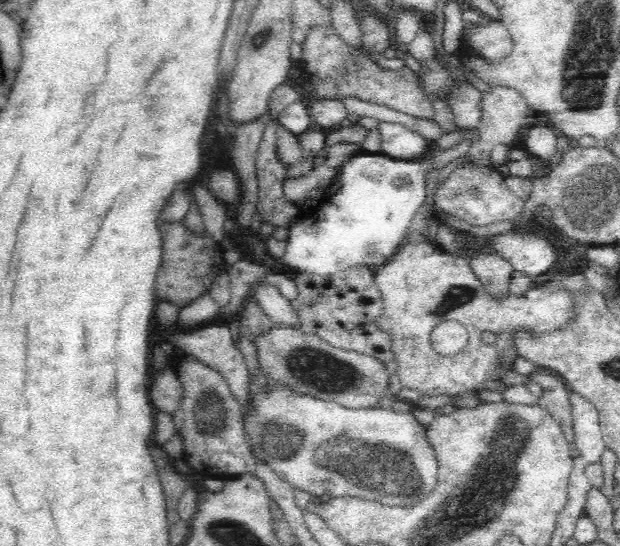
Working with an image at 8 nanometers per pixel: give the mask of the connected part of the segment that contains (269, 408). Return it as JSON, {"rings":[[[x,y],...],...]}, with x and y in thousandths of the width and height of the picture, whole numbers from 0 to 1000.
{"rings":[[[435,700],[435,718],[423,722],[423,718],[406,718],[406,736],[403,736],[403,751],[394,755],[394,795],[397,795],[397,810],[400,821],[406,828],[406,835],[413,842],[423,842],[426,850],[432,850],[432,857],[439,857],[452,875],[458,875],[474,897],[484,901],[497,901],[500,908],[506,908],[510,916],[519,908],[532,908],[532,912],[584,912],[584,916],[600,916],[600,919],[613,919],[619,927],[668,927],[674,919],[681,919],[677,912],[687,912],[690,905],[697,905],[703,883],[706,883],[706,842],[703,832],[690,810],[690,795],[687,784],[671,769],[671,762],[665,755],[635,755],[635,751],[623,751],[623,747],[590,747],[590,751],[568,751],[568,747],[555,747],[545,736],[523,736],[503,725],[490,725],[490,722],[474,722],[461,711],[452,707],[439,707]]]}

